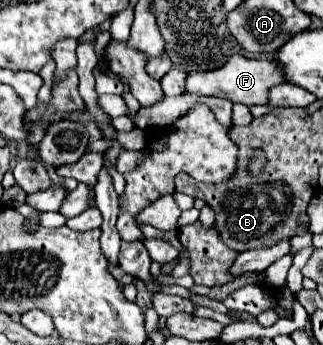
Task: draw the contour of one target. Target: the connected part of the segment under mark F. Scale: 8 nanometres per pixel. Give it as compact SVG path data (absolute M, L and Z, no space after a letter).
M231 56L223 68L211 72L191 72L187 76L187 92L197 92L203 96L219 96L231 102L241 102L245 106L267 104L269 90L285 82L285 76L281 72L283 70L277 60L249 60L243 56Z

